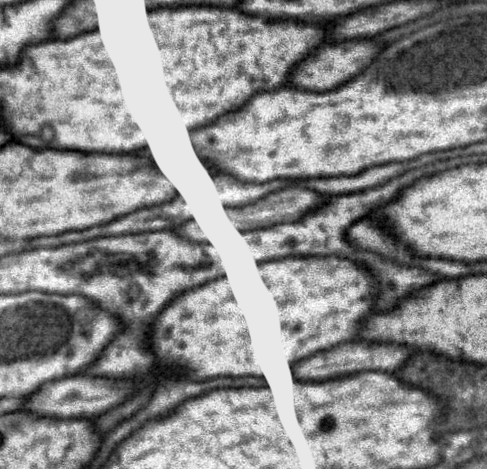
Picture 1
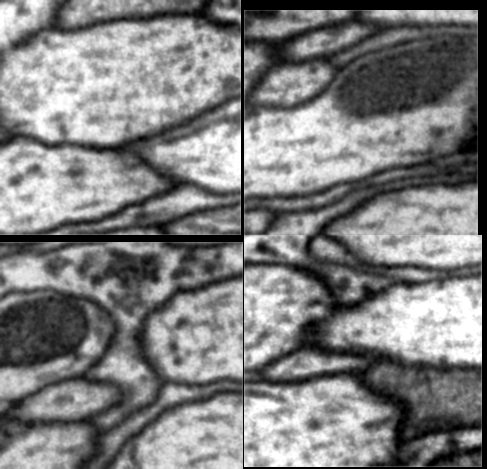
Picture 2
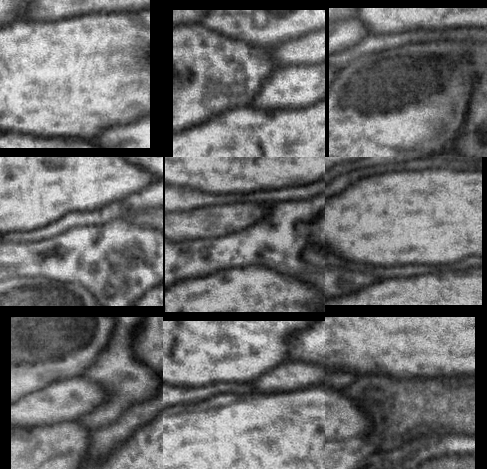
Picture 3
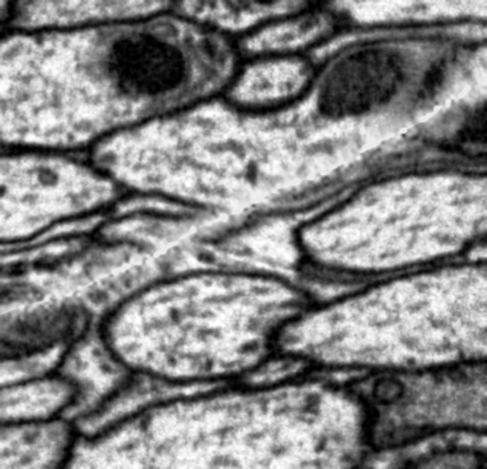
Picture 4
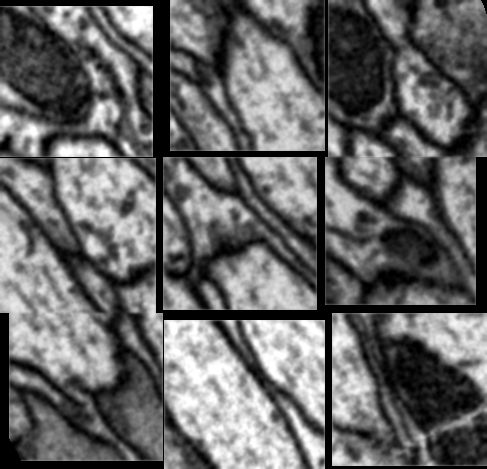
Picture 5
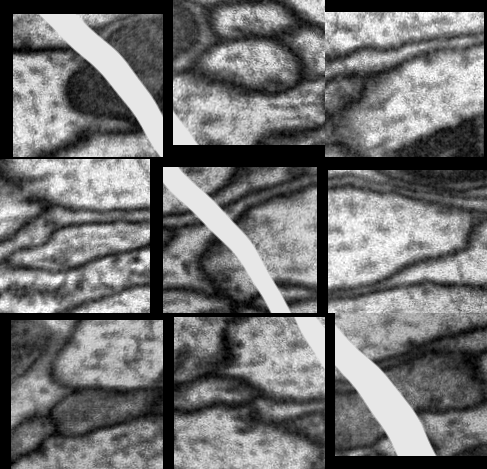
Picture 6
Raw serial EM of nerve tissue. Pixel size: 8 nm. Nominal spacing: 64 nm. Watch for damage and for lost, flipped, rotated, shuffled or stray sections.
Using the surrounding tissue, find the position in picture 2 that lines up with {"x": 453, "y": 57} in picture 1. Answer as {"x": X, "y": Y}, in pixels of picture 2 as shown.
{"x": 422, "y": 76}

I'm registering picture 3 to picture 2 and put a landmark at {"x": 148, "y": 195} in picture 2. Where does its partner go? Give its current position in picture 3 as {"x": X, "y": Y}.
{"x": 151, "y": 187}

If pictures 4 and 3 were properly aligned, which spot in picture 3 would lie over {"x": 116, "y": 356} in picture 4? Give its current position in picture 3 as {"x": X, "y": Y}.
{"x": 128, "y": 362}

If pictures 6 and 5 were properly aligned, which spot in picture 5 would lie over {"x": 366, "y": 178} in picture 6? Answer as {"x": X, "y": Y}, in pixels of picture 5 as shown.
{"x": 332, "y": 299}

